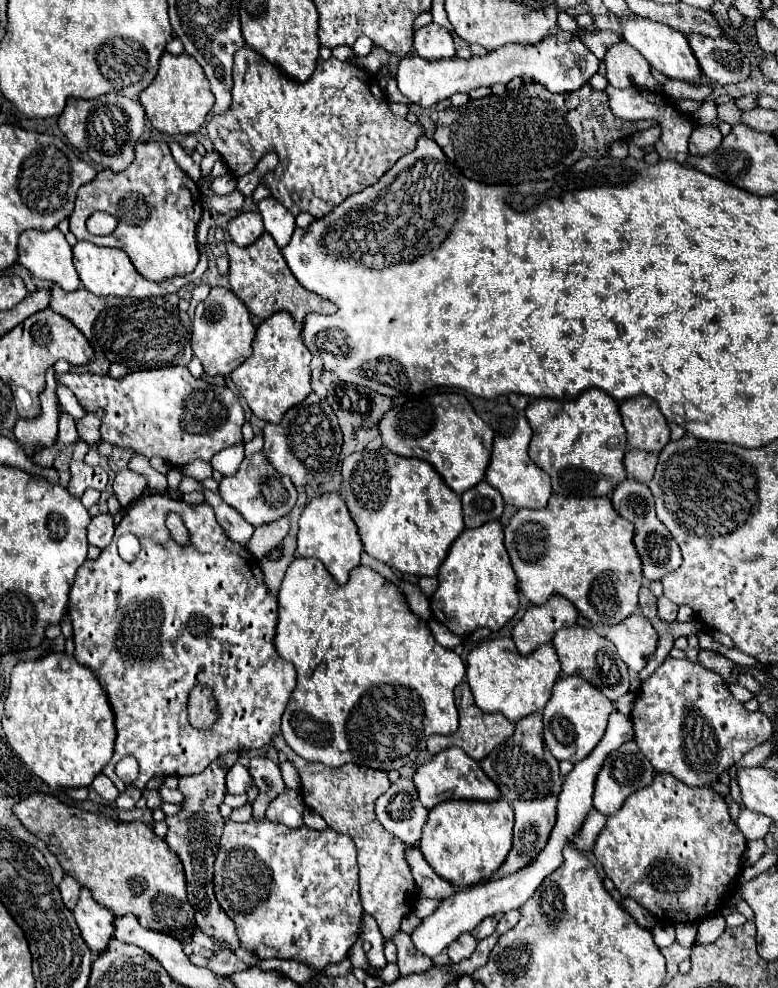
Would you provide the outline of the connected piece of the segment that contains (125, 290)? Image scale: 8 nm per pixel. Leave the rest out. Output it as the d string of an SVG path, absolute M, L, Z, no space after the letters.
M81 240L73 246L73 258L75 258L75 268L79 272L79 278L83 282L83 286L93 292L95 296L131 296L131 298L149 298L149 296L167 296L167 294L173 294L177 292L181 286L189 284L189 282L195 282L199 276L203 276L207 272L207 266L209 266L209 256L205 250L199 252L199 264L197 268L187 274L187 276L173 276L173 278L167 278L163 282L151 282L147 278L143 278L133 262L129 260L129 256L125 252L121 252L119 248L105 248L105 246L97 246L93 242L87 242L87 240Z

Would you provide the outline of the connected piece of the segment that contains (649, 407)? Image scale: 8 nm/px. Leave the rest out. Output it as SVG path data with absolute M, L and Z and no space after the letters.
M635 396L619 404L623 426L627 430L627 442L633 448L659 454L669 442L669 426L661 414L657 402L649 396Z

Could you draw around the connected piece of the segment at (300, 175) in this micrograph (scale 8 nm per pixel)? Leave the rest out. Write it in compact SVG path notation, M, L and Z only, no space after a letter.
M245 46L235 54L231 94L229 110L223 114L213 114L207 122L207 132L213 146L229 166L229 172L237 178L253 172L263 154L271 150L277 152L279 168L267 172L261 178L261 184L265 184L271 190L271 196L295 216L301 212L309 212L315 218L327 216L351 194L379 182L379 178L401 156L415 148L417 138L425 134L421 124L411 124L389 110L387 96L379 88L375 74L361 70L361 66L353 62L341 62L335 56L327 60L319 58L313 76L305 82L297 82L281 74L277 66L265 62L261 54Z

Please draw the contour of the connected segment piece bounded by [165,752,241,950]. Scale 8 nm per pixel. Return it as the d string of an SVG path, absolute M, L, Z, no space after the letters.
M225 752L209 768L205 768L201 774L181 776L179 778L179 790L183 794L183 802L179 804L181 810L177 814L165 816L165 822L169 826L169 830L165 834L165 842L169 844L169 848L173 852L177 852L177 856L183 862L185 876L187 876L187 898L195 906L197 928L203 930L209 936L219 938L229 950L235 950L241 944L239 944L239 938L235 934L233 920L223 912L223 908L219 906L219 902L215 898L215 892L213 892L213 862L215 862L221 832L223 832L223 826L225 826L225 820L219 812L219 804L223 802L225 792L227 792L225 774L237 762L237 758L239 758L237 752Z

